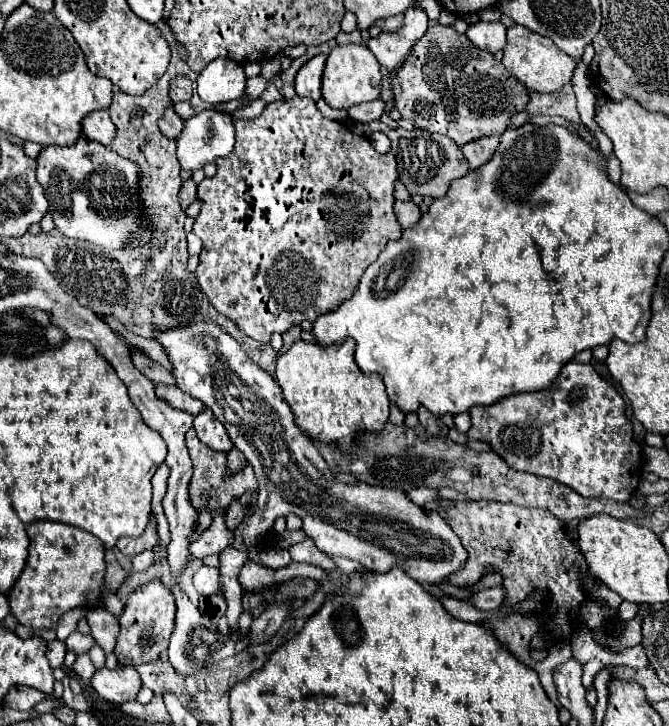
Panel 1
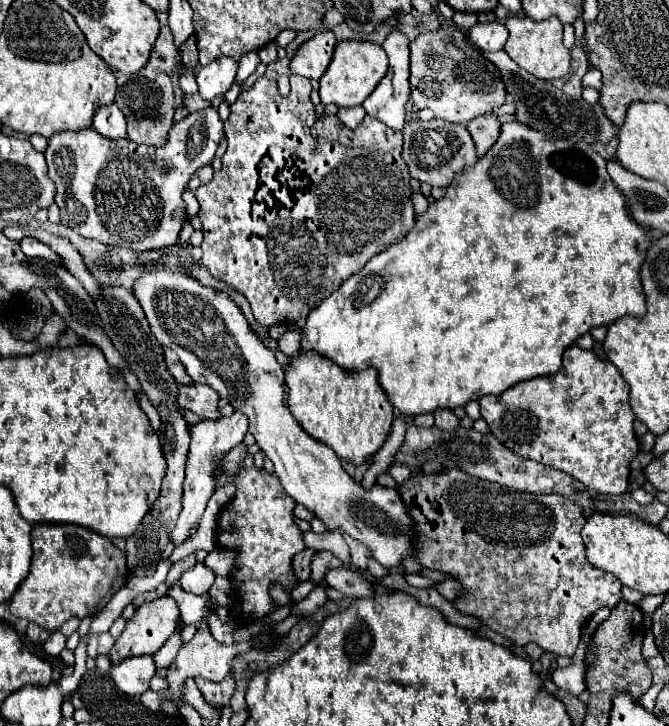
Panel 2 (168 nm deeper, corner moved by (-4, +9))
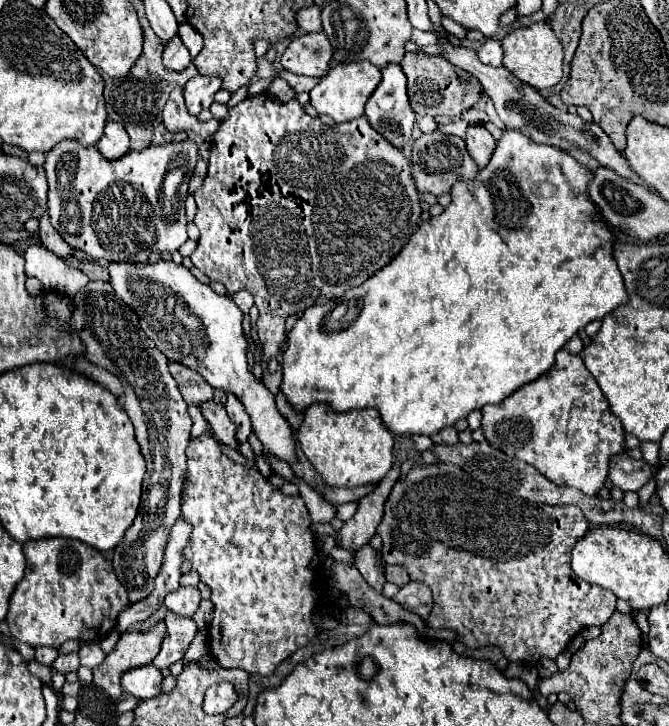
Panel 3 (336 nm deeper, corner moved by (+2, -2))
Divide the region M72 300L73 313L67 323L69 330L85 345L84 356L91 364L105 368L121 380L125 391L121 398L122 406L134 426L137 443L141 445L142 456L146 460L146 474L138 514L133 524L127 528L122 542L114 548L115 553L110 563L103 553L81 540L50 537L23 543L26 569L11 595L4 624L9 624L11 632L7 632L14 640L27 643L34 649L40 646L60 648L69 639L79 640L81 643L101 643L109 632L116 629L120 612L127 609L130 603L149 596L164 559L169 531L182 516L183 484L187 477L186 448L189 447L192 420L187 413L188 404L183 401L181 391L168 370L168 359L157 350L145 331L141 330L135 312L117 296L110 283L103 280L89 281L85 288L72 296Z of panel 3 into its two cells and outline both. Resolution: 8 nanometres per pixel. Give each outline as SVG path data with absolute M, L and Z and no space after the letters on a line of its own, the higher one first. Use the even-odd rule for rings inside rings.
M103 280L89 281L85 288L72 296L72 300L73 313L67 323L69 330L85 345L84 356L91 364L105 368L121 380L125 391L124 397L121 398L122 406L134 426L137 443L141 445L142 456L146 460L146 474L138 514L133 524L127 528L122 542L114 548L115 553L110 561L117 579L127 590L130 603L135 603L153 591L154 581L164 559L169 531L182 516L183 484L187 477L186 448L189 447L192 420L187 413L188 404L183 401L181 391L168 370L168 359L157 350L155 343L147 337L145 331L141 330L135 312L117 296L111 284Z
M50 537L24 542L23 553L26 569L21 581L17 584L8 605L4 624L9 624L7 631L16 641L31 645L34 649L40 646L60 648L66 640L79 640L81 643L97 642L116 629L116 620L120 612L130 606L127 590L121 584L111 563L89 544L64 537Z

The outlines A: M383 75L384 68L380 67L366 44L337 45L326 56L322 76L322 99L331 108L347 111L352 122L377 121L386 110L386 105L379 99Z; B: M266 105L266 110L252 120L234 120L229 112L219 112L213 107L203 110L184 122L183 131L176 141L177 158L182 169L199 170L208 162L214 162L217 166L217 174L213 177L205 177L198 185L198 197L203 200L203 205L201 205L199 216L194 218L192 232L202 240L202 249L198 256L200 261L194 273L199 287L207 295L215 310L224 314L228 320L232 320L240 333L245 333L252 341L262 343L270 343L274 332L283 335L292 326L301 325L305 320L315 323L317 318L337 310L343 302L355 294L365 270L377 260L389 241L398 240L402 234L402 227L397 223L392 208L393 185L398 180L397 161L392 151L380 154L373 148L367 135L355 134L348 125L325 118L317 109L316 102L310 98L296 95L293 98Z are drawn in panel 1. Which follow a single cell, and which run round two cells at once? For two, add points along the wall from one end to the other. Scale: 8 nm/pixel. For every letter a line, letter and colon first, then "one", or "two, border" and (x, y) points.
A: two, border (378, 99), (352, 105), (346, 110)
B: two, border (234, 120), (234, 145), (229, 153), (219, 156), (213, 161)

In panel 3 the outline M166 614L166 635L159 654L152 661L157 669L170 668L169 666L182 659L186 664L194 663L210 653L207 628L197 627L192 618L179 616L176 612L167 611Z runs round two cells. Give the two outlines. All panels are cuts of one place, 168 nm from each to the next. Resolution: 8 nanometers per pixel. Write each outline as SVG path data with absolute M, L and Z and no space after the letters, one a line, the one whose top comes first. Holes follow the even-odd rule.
M167 611L166 614L164 619L166 635L159 654L152 661L152 664L159 670L170 668L169 666L175 664L177 660L182 660L190 642L200 629L192 618L179 616L171 611Z
M200 628L194 637L193 641L190 642L189 648L187 648L186 654L182 658L186 664L194 663L195 660L203 658L205 654L210 653L209 644L209 633L207 628Z

